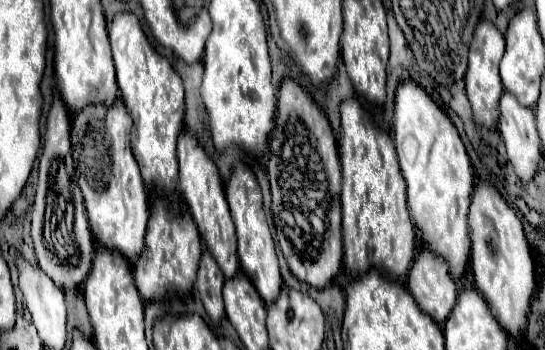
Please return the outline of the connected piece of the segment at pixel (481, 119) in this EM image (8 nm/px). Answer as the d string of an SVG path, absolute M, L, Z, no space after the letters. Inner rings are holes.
M481 19L475 27L473 41L469 45L469 67L465 75L465 85L467 85L467 97L471 101L475 121L489 129L497 125L497 117L499 117L499 97L503 91L501 77L499 77L499 61L503 57L503 51L505 51L505 39L501 31L495 27L493 21Z

